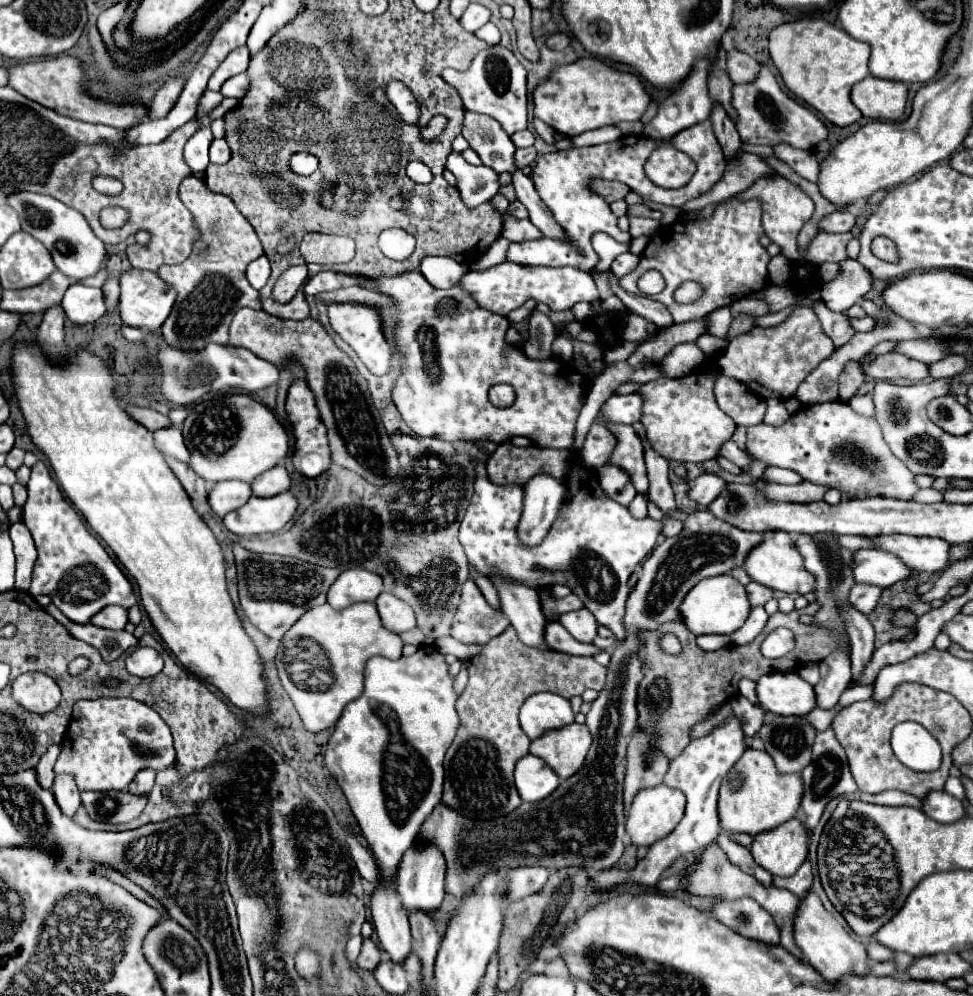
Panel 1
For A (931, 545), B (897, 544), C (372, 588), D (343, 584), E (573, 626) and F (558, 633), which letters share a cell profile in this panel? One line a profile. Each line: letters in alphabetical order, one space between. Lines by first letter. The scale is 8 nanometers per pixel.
A B
C D
E
F

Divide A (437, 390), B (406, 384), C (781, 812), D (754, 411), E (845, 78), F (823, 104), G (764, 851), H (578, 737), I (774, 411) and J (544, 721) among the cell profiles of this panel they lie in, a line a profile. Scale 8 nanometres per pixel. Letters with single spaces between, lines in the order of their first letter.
A B
C
D
E F
G
H
I
J

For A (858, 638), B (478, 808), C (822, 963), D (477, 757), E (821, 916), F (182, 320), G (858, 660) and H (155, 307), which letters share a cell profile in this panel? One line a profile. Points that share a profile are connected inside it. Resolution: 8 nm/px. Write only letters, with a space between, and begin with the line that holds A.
A G
B D
C E
F
H

